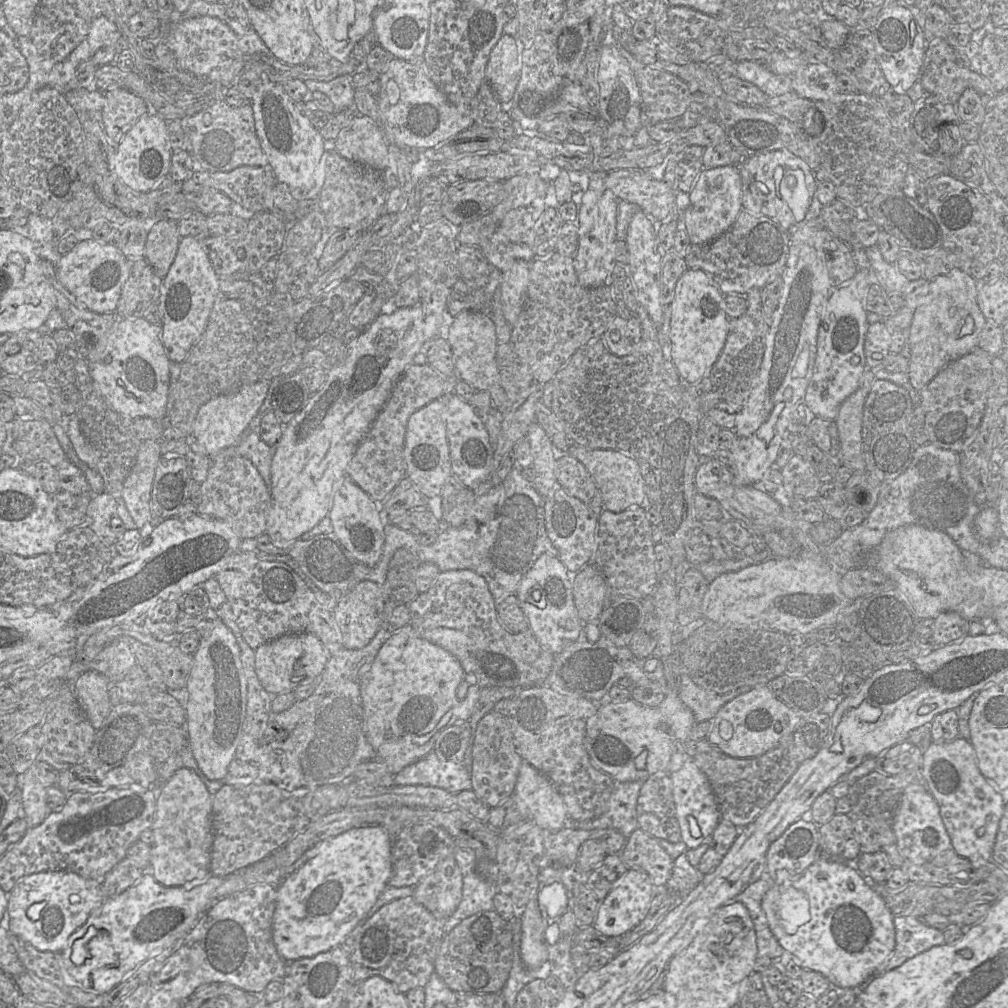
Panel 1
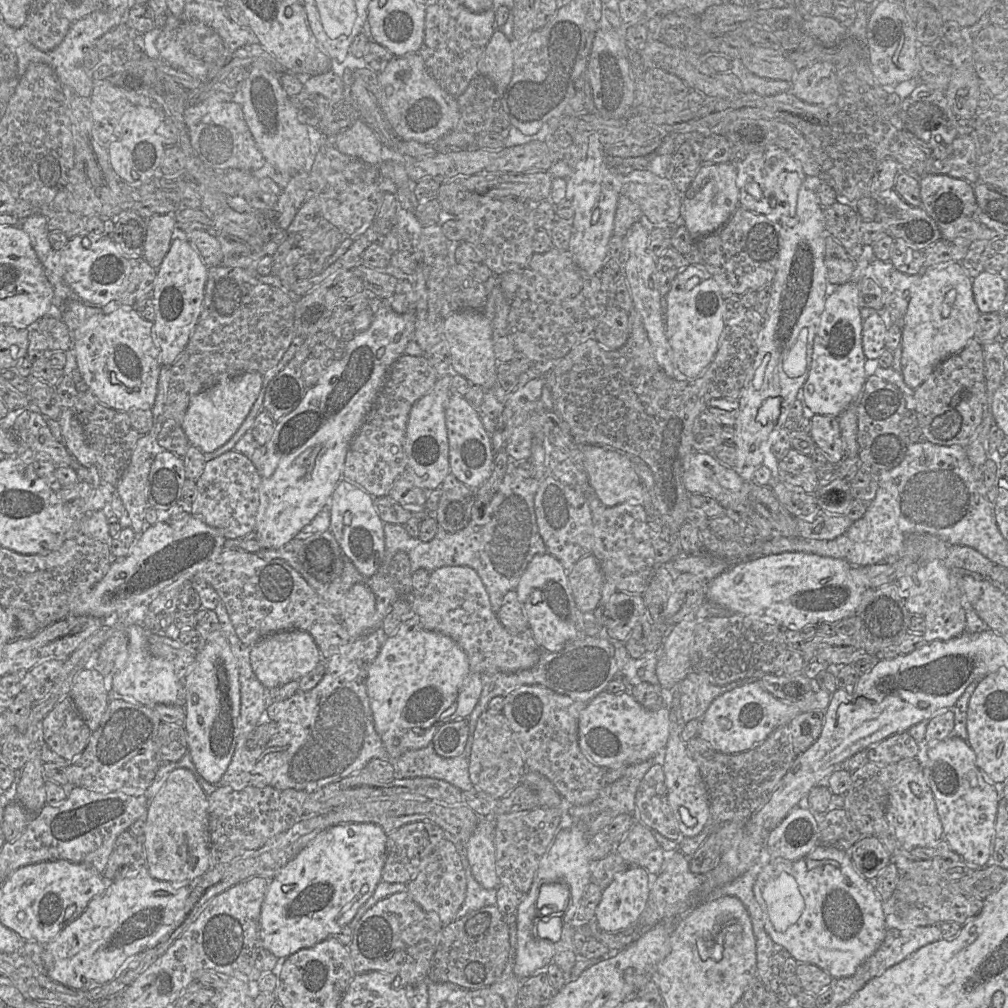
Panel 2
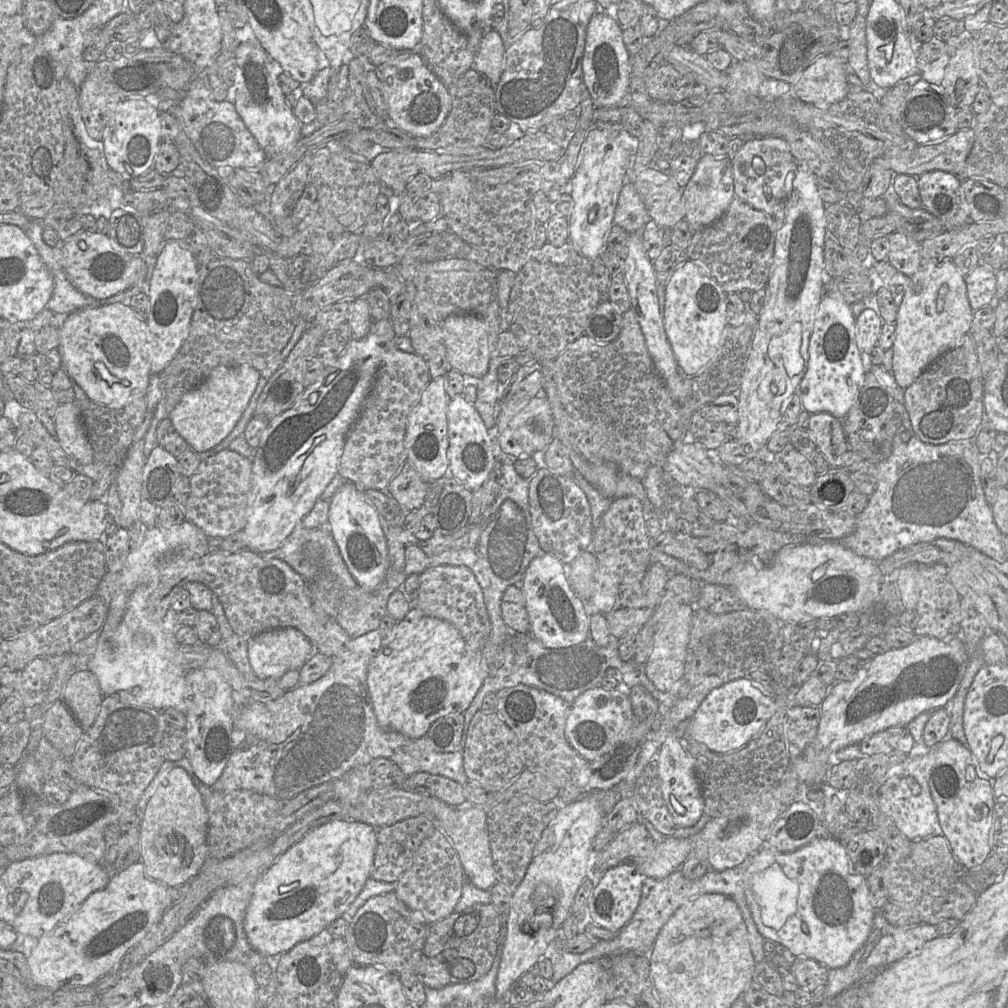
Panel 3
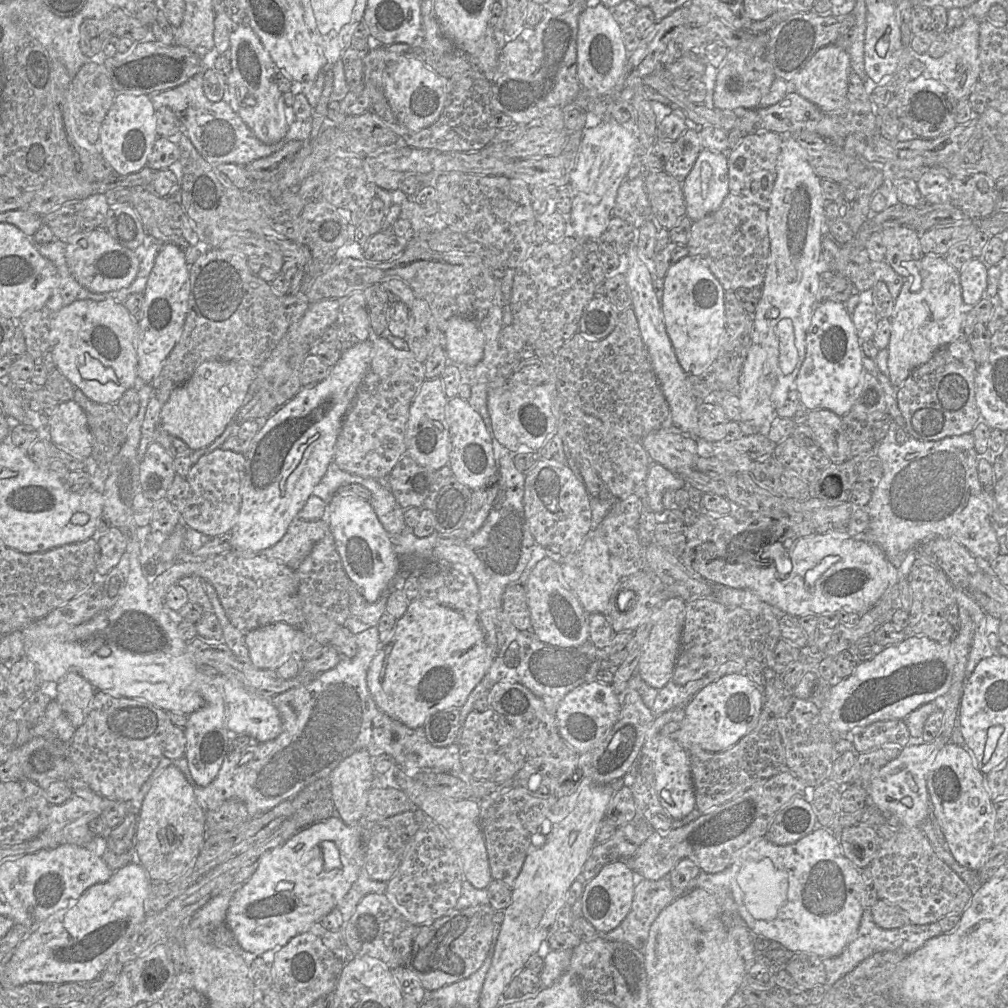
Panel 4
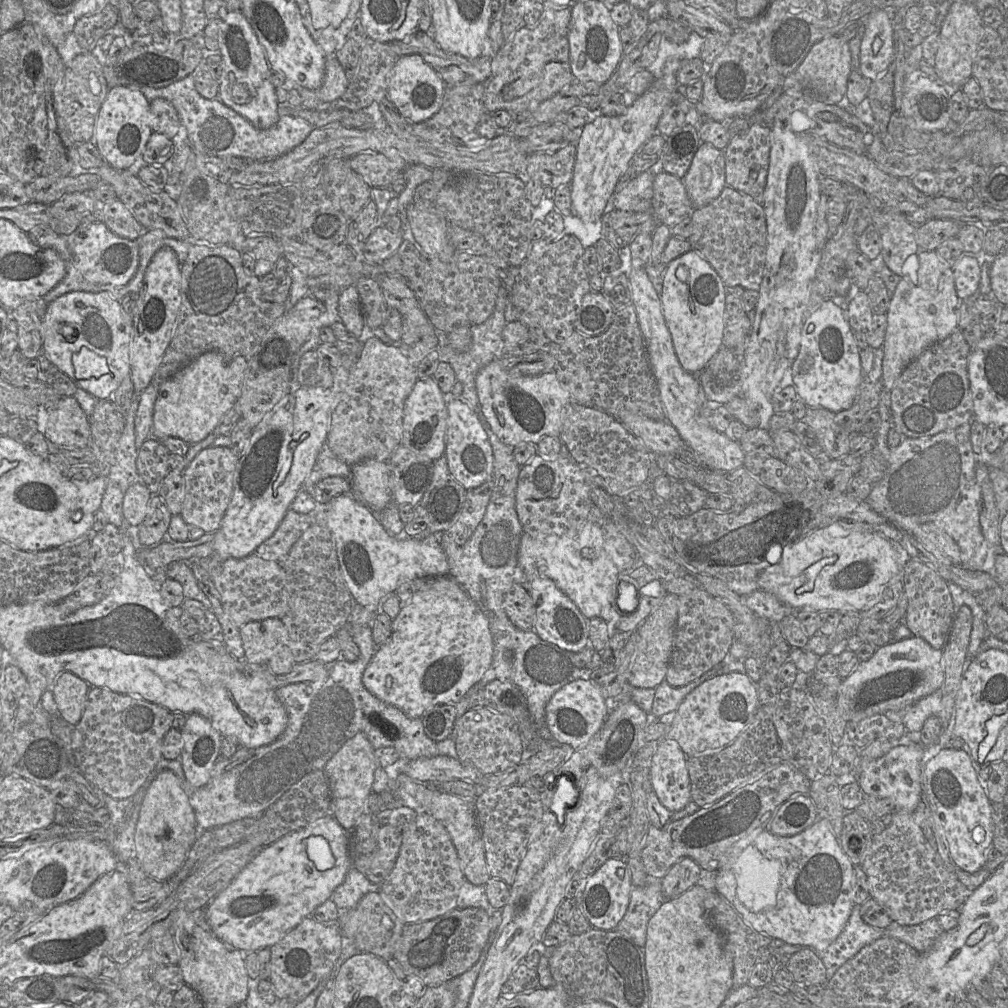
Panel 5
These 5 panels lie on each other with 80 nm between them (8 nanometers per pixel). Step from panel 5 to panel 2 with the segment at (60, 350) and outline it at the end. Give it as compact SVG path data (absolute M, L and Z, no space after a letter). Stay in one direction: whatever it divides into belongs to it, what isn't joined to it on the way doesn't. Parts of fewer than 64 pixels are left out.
M119 305L110 313L92 315L73 331L78 369L100 403L123 412L153 407L161 365L152 326L133 307Z

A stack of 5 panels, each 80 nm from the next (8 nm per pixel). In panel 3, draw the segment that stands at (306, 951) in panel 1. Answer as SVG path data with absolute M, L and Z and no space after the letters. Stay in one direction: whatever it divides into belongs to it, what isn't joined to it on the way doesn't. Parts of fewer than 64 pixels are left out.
M332 820L309 830L303 838L283 853L267 868L254 884L253 893L246 909L244 930L250 945L264 956L281 955L291 950L296 944L308 940L320 933L337 918L342 917L371 877L377 846L377 828L360 821Z

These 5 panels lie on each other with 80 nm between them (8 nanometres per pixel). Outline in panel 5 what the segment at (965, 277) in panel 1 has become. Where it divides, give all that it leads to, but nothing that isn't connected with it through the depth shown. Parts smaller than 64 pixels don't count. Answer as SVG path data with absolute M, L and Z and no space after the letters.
M920 247L915 257L908 258L902 267L900 281L890 299L887 316L886 335L883 344L881 385L883 390L891 390L904 368L929 346L944 340L958 328L960 299L957 296L952 267L936 253Z

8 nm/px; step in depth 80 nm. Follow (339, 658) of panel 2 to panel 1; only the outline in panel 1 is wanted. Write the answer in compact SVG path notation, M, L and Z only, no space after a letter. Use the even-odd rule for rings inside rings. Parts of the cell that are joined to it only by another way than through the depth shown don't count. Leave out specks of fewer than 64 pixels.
M223 603L216 614L236 638L247 681L246 714L239 744L226 776L213 781L199 769L187 738L187 744L180 751L157 767L157 785L152 787L156 788L156 793L181 768L194 771L208 792L214 795L223 785L271 783L292 791L300 787L340 784L352 779L361 763L376 759L376 752L366 736L361 681L384 642L392 635L388 629L380 627L372 640L361 649L342 648L330 656L315 691L308 698L296 701L289 709L273 714L272 695L262 687L255 672L255 650L243 639L230 604ZM270 720L277 722L276 729L280 730L269 745L260 745L260 738Z

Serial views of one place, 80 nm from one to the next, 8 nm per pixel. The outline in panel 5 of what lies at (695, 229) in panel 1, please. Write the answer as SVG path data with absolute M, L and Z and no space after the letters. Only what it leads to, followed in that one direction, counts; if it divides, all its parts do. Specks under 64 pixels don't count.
M702 142L682 180L693 208L715 200L726 186L724 151Z

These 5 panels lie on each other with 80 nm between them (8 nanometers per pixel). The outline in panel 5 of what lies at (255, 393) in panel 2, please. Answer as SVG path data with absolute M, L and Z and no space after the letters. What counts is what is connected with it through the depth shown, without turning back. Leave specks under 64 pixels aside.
M217 351L199 355L159 386L152 437L158 440L178 437L189 445L204 440L234 407L241 394L246 370L247 358L241 355L227 357Z

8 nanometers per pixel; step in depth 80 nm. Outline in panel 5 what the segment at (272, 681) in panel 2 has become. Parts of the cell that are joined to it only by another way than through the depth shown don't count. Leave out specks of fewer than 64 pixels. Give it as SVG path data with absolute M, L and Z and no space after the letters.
M279 618L251 621L239 629L249 664L266 665L280 648L287 646L288 631Z

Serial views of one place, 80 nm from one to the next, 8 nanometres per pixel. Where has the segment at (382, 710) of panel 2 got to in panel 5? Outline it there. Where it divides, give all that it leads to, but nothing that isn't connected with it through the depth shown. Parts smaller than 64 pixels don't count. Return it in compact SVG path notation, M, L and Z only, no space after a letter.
M415 590L413 591L411 599L407 603L403 603L398 615L392 620L392 631L390 632L388 639L383 645L377 646L374 656L363 672L362 683L368 691L380 700L399 708L409 717L421 718L425 711L435 705L457 704L470 687L481 680L484 673L491 665L492 656L493 639L489 629L488 620L485 614L466 592L465 595L446 595L437 590Z

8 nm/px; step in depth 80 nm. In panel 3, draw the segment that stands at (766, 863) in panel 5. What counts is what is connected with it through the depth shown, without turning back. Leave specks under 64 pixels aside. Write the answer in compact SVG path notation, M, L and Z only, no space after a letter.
M777 865L754 874L750 887L759 904L764 925L774 930L780 930L788 920L792 919L790 921L792 922L798 918L796 914L798 911L798 885L788 878Z

